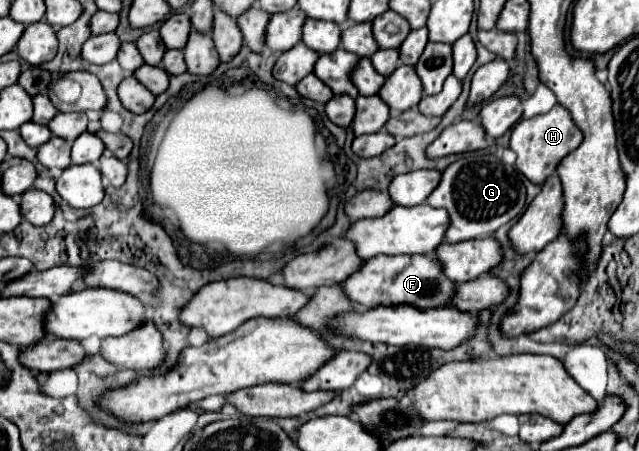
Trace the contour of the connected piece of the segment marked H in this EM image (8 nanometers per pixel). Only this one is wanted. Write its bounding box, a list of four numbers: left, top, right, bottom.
[510,105,582,185]

